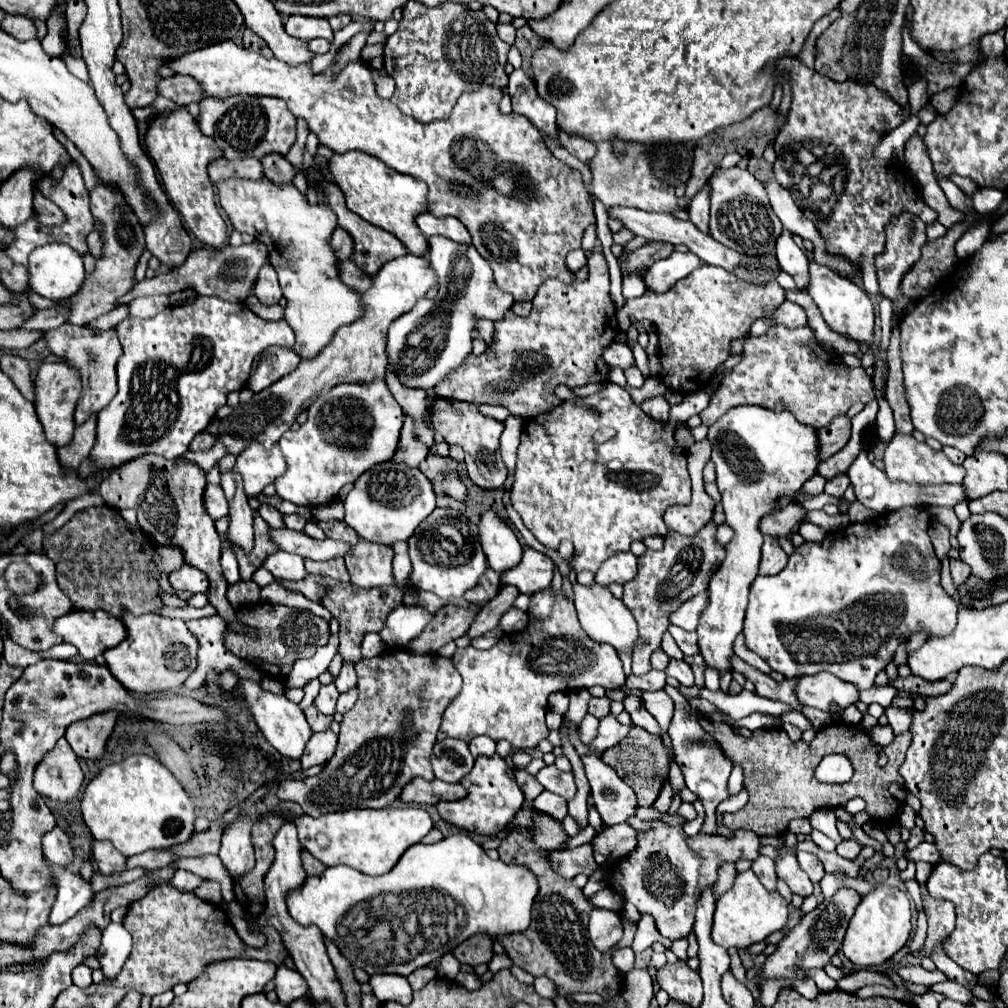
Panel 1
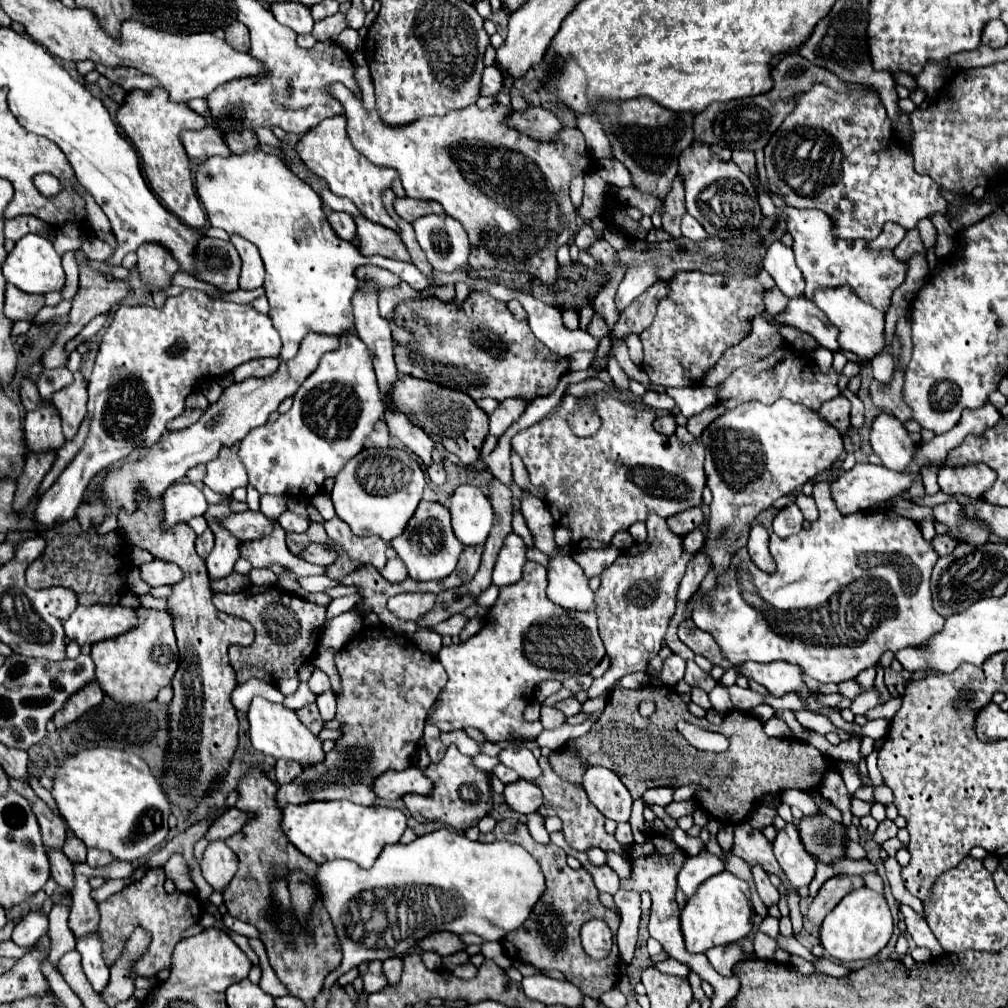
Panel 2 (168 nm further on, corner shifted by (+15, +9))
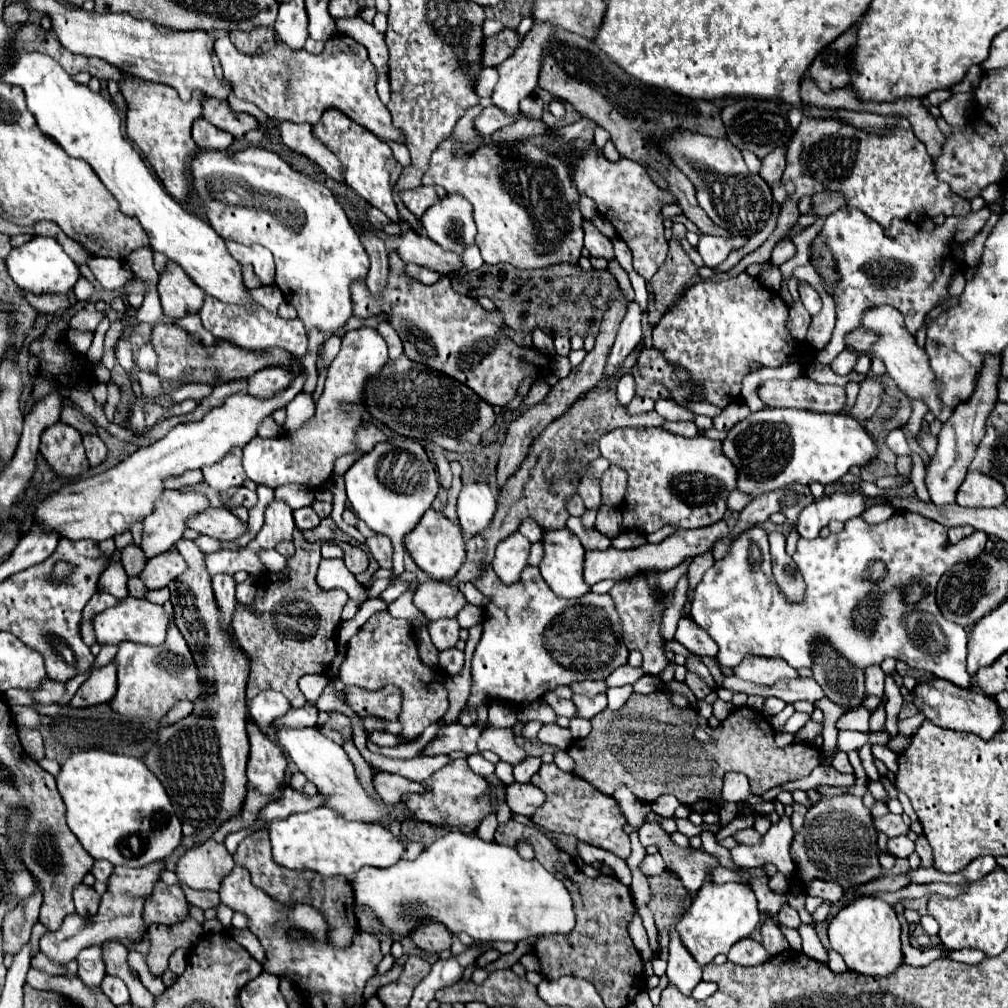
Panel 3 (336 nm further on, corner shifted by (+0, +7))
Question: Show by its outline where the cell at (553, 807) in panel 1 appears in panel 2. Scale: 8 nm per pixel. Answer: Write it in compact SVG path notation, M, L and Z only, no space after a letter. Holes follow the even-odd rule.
M524 779L510 783L504 787L504 801L516 813L534 813L542 805L542 791Z

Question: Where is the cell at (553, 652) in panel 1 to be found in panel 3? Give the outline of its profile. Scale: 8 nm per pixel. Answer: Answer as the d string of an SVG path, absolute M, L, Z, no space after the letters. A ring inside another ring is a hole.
M537 567L523 571L521 581L515 585L503 585L499 577L495 577L495 571L487 569L481 575L481 581L475 581L475 587L489 595L491 603L485 607L483 635L473 653L471 695L465 711L459 717L461 725L469 727L477 723L477 709L489 707L493 701L507 701L513 707L527 707L547 691L553 691L557 685L569 685L585 679L599 681L627 663L629 651L623 645L619 615L615 613L609 595L587 593L587 597L579 597L575 601L555 597Z

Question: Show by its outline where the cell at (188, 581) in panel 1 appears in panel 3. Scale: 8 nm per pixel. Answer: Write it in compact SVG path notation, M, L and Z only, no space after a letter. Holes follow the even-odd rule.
M169 549L167 553L149 559L139 577L149 589L163 589L171 581L175 581L181 573L185 573L185 569L187 563L183 561L183 557L179 557L175 549Z

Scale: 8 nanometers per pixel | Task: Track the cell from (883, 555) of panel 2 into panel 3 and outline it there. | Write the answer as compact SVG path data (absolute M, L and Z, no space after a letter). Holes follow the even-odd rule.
M897 511L891 519L877 525L869 525L863 517L855 517L845 521L841 533L831 533L825 539L799 539L793 561L799 565L807 589L801 601L789 601L773 579L768 534L756 525L735 541L731 553L723 557L723 561L715 561L703 575L693 595L691 617L717 641L717 663L723 667L733 669L747 655L757 655L781 657L795 669L811 669L815 647L829 645L861 671L871 665L881 665L885 657L895 657L913 669L929 671L959 687L971 687L971 677L965 669L967 633L961 625L943 617L935 601L935 589L947 569L955 563L975 559L985 549L985 541L987 535L975 531L967 539L959 541L959 545L953 545L951 551L947 529L933 519L911 511ZM909 585L919 585L923 591L923 597L917 603L905 601L905 589Z

